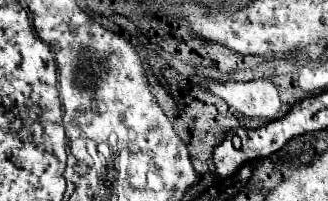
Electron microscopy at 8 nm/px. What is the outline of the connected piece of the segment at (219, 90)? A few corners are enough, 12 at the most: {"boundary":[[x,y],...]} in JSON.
{"boundary":[[270,79],[212,81],[207,89],[248,119],[278,117]]}

